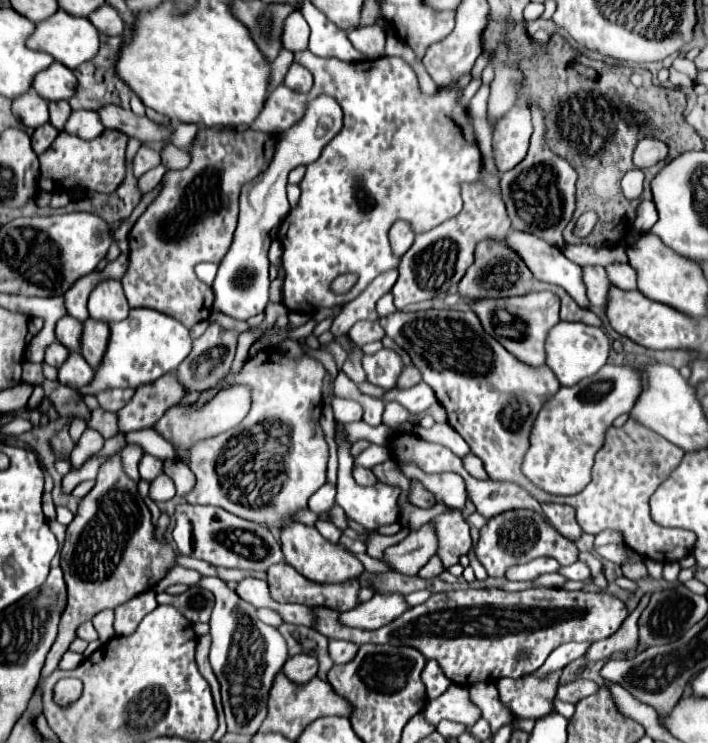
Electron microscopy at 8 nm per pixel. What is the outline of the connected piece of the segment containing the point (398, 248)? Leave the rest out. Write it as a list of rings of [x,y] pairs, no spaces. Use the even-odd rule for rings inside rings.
[[[396,221],[396,223],[390,227],[388,239],[390,239],[392,253],[394,253],[396,257],[402,257],[402,255],[410,249],[410,243],[414,241],[414,233],[410,231],[410,225],[408,225],[406,221]]]

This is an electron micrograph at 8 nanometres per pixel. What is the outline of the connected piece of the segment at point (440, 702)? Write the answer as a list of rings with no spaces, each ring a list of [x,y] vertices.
[[[452,685],[444,695],[438,699],[428,701],[424,707],[424,719],[430,725],[438,725],[442,719],[454,721],[454,723],[464,723],[466,727],[472,727],[480,719],[480,709],[470,701],[468,689]]]

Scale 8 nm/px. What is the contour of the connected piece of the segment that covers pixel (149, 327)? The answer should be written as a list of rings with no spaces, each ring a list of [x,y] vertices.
[[[130,309],[128,317],[124,321],[114,321],[108,323],[110,327],[110,337],[108,337],[108,347],[100,363],[100,373],[94,371],[94,379],[78,389],[78,395],[96,395],[98,391],[104,389],[114,389],[114,387],[140,387],[154,383],[154,379],[176,371],[176,367],[182,363],[182,359],[188,357],[192,349],[192,339],[190,331],[174,321],[172,317],[158,313],[156,309]]]

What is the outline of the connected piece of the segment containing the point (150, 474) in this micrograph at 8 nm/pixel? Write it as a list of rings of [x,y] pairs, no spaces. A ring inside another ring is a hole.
[[[144,453],[144,457],[140,459],[140,477],[146,479],[146,481],[152,481],[160,473],[162,473],[162,461]]]

